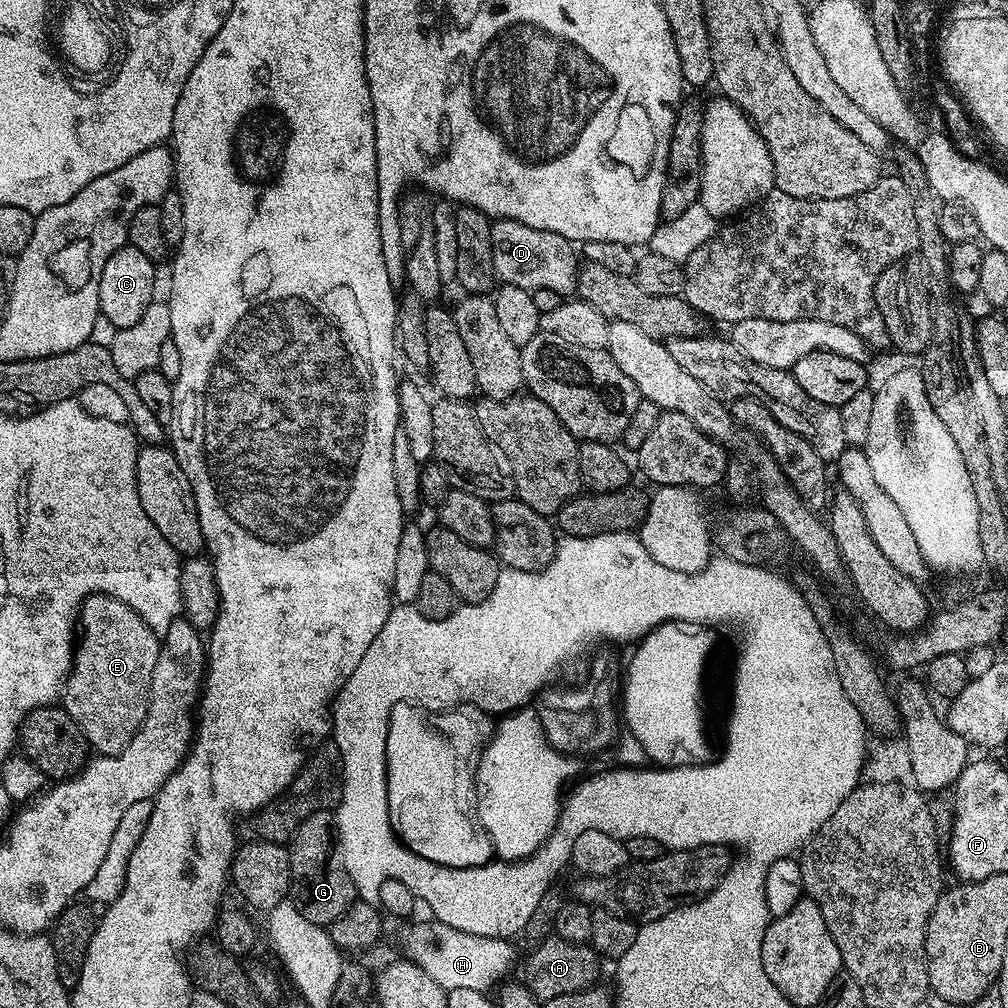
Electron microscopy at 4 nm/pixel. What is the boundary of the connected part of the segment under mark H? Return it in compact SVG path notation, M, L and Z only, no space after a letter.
M437 920L430 922L416 922L410 925L404 932L404 948L407 952L407 959L416 963L426 974L433 978L440 988L444 991L454 989L478 989L483 992L491 991L496 985L499 985L507 976L514 952L505 937L490 938L484 935L465 934L464 931L454 930L453 927L446 926Z

